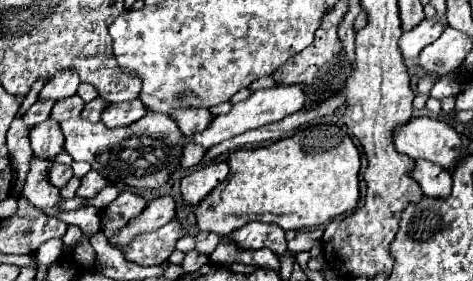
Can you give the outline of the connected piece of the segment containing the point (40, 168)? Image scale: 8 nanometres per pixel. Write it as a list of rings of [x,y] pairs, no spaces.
[[[32,156],[30,160],[30,170],[26,174],[26,184],[22,188],[22,196],[30,200],[36,208],[46,208],[46,206],[56,206],[62,196],[60,190],[54,188],[48,180],[48,170],[52,168],[52,160],[44,160],[38,156]]]

